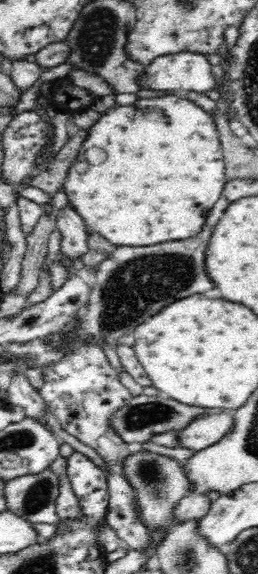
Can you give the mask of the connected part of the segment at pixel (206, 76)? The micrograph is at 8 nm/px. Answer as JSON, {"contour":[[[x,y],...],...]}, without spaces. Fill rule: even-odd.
{"contour":[[[181,52],[154,58],[145,66],[141,87],[164,92],[201,92],[215,88],[211,64],[201,53]]]}

